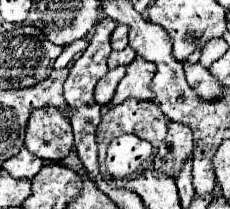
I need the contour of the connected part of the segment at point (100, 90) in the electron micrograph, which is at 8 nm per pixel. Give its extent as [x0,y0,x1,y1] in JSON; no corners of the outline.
[95,66,125,106]

